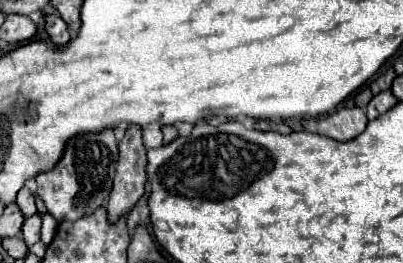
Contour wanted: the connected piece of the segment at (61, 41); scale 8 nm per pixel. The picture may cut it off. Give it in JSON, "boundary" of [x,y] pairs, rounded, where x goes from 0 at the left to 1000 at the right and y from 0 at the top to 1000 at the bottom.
{"boundary":[[[114,61],[114,129],[134,175],[159,175],[164,160],[174,160],[169,99],[144,61]]]}

